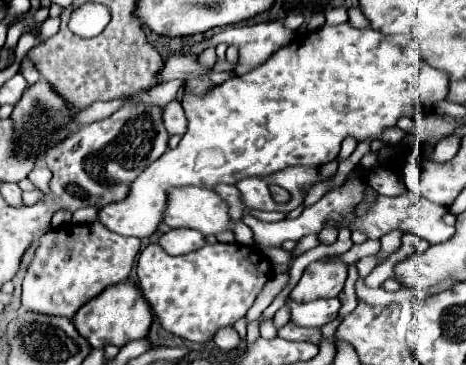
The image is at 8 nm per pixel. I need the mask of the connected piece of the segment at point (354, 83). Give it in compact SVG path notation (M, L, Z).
M341 24L341 26L321 26L319 30L313 30L305 36L297 36L295 40L291 40L287 46L283 46L281 50L277 50L263 66L251 70L249 74L243 76L231 76L227 82L219 84L213 88L213 92L209 92L209 96L185 96L181 98L181 106L185 110L187 116L187 132L183 134L179 146L175 150L169 150L165 156L161 156L159 160L155 160L135 182L133 188L129 192L129 200L123 200L121 204L109 204L109 208L101 208L99 212L99 220L111 230L117 232L121 236L137 236L137 238L145 238L157 232L159 224L163 224L165 218L165 208L167 208L167 192L175 186L197 186L197 188L207 188L213 190L217 184L237 184L243 178L251 178L251 176L269 176L277 170L283 170L287 166L295 166L295 164L327 164L331 160L337 158L339 150L341 150L341 142L347 136L355 136L359 142L365 138L377 138L381 134L381 130L395 126L397 118L401 116L413 116L417 114L421 108L425 106L435 106L439 100L443 100L447 96L447 88L449 88L449 74L445 74L443 70L437 70L433 66L429 66L421 52L417 50L415 44L411 44L411 40L407 36L393 36L393 34L381 34L377 30L365 28L365 30L357 30L349 24Z

